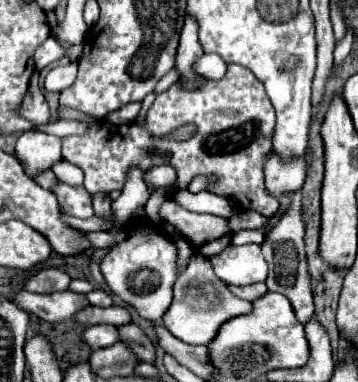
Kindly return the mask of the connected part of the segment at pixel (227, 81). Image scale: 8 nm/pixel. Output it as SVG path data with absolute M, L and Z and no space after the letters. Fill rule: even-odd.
M228 65L224 79L208 81L198 91L186 91L180 83L174 83L168 91L156 97L148 111L146 125L124 123L118 127L66 107L58 109L58 117L90 123L86 135L64 137L62 143L62 157L84 171L84 187L90 193L110 193L114 189L122 189L126 173L132 165L138 165L142 171L146 171L150 167L168 163L178 173L178 189L186 189L190 179L196 175L220 175L220 183L216 185L214 193L232 199L238 207L250 207L266 217L274 215L280 207L280 203L268 195L262 171L266 157L272 153L276 113L264 85L250 69ZM182 123L198 125L196 137L192 137L192 141L162 139L162 135L174 131Z

